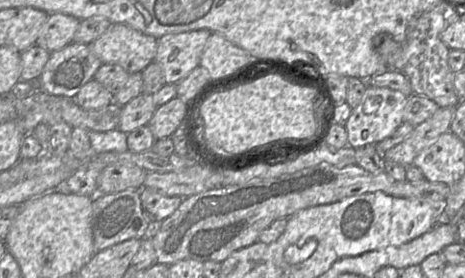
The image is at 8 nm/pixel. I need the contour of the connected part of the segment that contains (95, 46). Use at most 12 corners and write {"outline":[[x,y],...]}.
{"outline":[[112,24],[89,45],[103,64],[142,72],[158,39]]}

